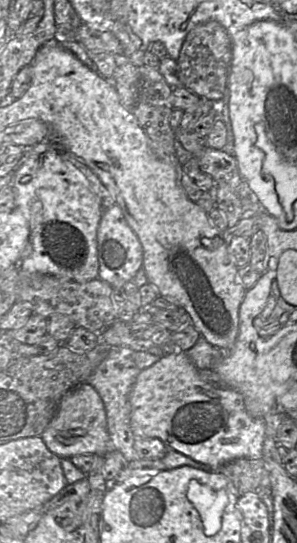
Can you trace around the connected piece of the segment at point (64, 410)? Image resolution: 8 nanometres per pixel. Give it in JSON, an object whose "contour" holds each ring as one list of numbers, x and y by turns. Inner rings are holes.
{"contour":[[82,383,67,391,50,423,42,434,47,448,60,458,70,459,76,455,106,456,114,450,107,431,107,418,103,401,97,390]]}

